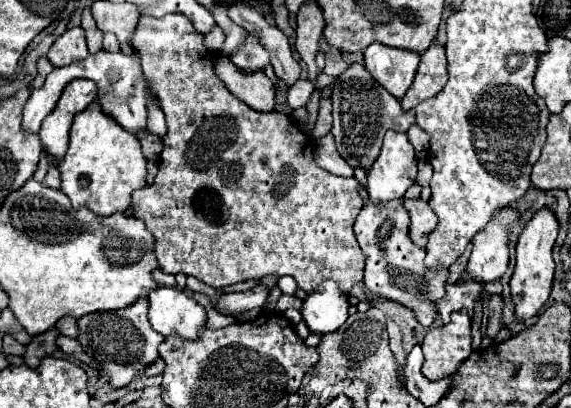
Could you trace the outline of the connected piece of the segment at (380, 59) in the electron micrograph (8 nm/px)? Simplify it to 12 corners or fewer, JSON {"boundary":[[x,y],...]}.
{"boundary":[[365,48],[365,68],[395,98],[409,90],[417,52]]}

